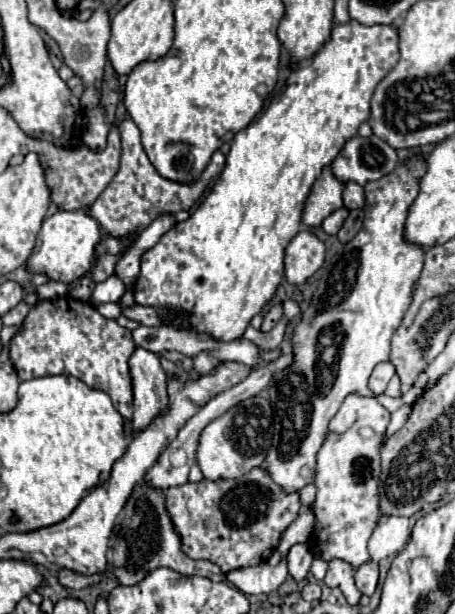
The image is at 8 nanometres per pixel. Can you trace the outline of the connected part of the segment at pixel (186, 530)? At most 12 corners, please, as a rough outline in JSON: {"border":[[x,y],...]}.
{"border":[[262,467],[166,491],[192,559],[266,563],[300,515]]}

